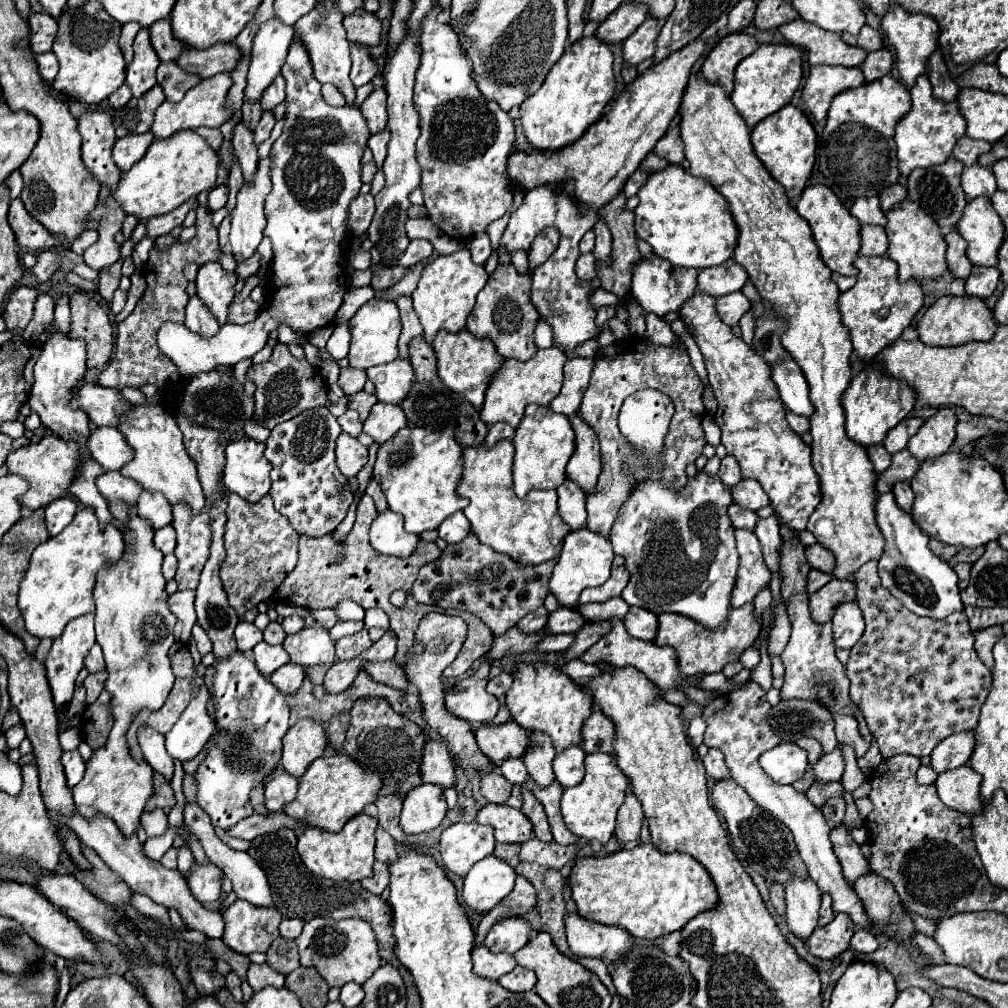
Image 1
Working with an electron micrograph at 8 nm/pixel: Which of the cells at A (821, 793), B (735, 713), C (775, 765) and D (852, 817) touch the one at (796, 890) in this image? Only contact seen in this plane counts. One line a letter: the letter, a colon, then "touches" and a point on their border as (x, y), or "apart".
A: apart
B: touches (815, 883)
C: apart
D: apart

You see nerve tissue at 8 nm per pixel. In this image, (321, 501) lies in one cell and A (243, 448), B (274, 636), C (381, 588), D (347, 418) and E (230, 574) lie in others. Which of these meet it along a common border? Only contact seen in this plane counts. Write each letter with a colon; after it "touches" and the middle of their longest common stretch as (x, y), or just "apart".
A: touches (271, 465)
B: apart
C: touches (315, 537)
D: touches (339, 424)
E: touches (283, 515)

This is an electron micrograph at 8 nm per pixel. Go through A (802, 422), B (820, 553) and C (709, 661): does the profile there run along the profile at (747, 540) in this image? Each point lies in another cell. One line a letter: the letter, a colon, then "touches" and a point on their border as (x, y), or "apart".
A: apart
B: apart
C: touches (741, 605)

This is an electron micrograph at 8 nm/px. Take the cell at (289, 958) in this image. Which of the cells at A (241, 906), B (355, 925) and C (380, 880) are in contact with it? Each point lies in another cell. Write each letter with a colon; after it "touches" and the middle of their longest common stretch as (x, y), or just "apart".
A: touches (271, 943)
B: touches (298, 951)
C: apart

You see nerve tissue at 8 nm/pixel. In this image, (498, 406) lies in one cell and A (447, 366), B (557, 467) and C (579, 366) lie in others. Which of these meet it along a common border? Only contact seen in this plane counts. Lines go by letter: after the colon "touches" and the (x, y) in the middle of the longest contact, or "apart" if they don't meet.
A: touches (489, 384)
B: touches (526, 407)
C: touches (562, 383)

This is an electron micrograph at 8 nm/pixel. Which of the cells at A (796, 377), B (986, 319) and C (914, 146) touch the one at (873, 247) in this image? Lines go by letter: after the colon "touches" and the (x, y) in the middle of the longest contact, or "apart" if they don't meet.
A: apart
B: apart
C: apart

